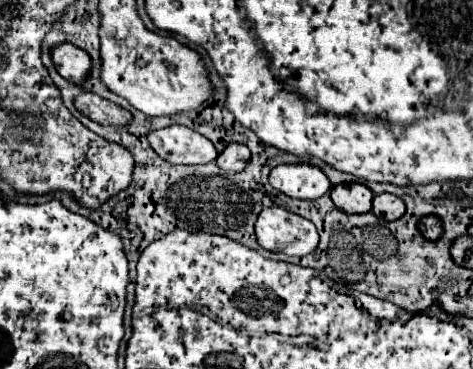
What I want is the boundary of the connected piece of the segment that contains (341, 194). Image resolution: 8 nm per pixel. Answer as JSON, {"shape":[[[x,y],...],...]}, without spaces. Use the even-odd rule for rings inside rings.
{"shape":[[[364,183],[336,185],[330,191],[334,205],[344,213],[368,213],[372,209],[372,191]]]}

